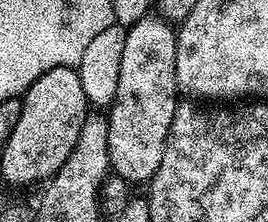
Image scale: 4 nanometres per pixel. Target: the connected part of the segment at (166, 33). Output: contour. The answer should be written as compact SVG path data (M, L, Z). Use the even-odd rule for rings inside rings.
M158 16L142 17L133 26L127 27L124 35L122 68L118 68L118 92L107 111L108 164L113 175L129 184L152 181L154 172L158 172L158 164L162 164L162 152L166 148L166 136L170 132L170 120L174 120L177 101L176 30Z

